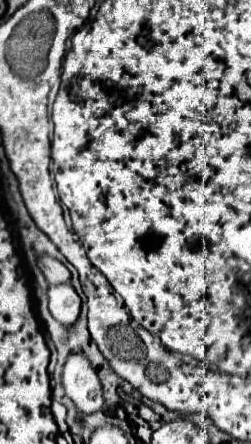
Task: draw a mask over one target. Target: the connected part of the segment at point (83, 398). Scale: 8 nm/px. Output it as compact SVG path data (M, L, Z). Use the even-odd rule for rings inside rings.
M71 353L63 367L63 387L83 415L101 411L103 393L101 383L89 359L81 353Z

